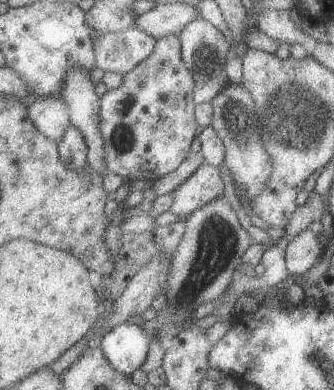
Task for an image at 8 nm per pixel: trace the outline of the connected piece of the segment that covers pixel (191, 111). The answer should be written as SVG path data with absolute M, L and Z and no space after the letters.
M171 34L157 39L151 57L125 74L121 87L107 90L101 97L101 134L105 140L105 160L111 172L125 182L136 183L147 179L154 182L175 172L185 162L191 154L191 146L199 128L195 116L195 79L182 58L180 36Z

